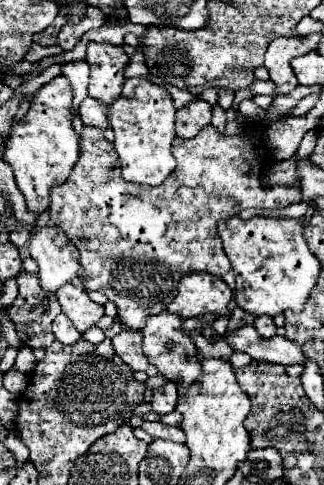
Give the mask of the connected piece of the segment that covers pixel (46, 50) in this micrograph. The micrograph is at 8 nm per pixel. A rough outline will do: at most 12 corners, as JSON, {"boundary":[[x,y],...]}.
{"boundary":[[33,42],[25,60],[34,63],[63,49],[57,44],[43,47]]}

